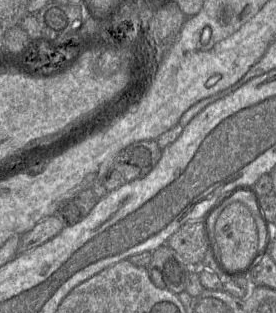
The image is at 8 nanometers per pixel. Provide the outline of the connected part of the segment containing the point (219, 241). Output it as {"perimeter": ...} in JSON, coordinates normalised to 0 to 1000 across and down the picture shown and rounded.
{"perimeter":[[[873,645],[812,658],[775,719],[775,754],[775,802],[844,872],[888,866],[938,799],[928,709]]]}

